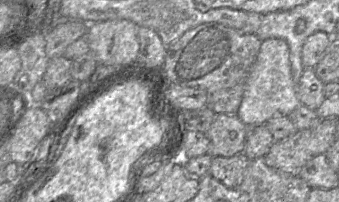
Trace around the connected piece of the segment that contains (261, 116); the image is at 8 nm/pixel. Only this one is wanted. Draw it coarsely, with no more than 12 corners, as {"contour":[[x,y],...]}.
{"contour":[[261,41],[236,115],[246,125],[299,104],[287,42]]}

